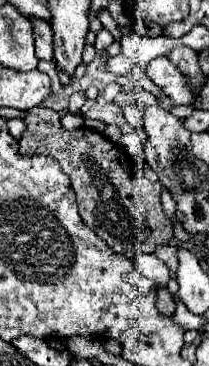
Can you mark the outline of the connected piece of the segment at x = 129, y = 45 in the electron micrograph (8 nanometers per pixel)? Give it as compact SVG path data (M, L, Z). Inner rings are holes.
M128 34L122 40L122 52L118 56L108 58L106 70L116 76L132 74L132 68L140 62L140 68L146 70L148 62L156 56L168 54L172 48L180 46L174 38L140 38L136 34Z

